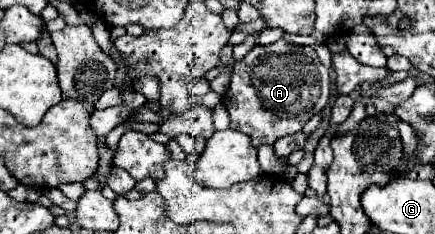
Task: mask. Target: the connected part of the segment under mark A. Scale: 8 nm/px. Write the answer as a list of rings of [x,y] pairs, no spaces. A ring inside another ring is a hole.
[[[277,41],[273,45],[253,47],[233,67],[229,91],[223,95],[231,115],[229,127],[245,133],[253,147],[261,147],[265,143],[273,145],[277,139],[301,131],[329,99],[329,71],[321,65],[315,51],[307,47],[307,63],[295,61],[295,55],[297,47],[289,49],[285,41]]]

